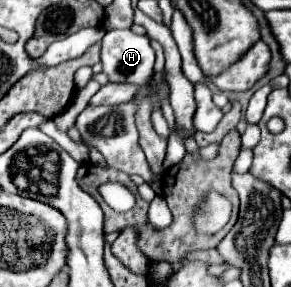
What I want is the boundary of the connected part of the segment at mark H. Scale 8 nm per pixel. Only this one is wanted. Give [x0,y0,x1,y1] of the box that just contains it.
[101,29,155,85]

